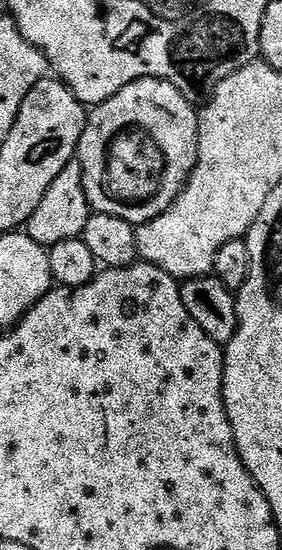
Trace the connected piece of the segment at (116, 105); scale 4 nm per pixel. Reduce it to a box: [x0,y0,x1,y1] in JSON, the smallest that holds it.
[75,78,199,224]

